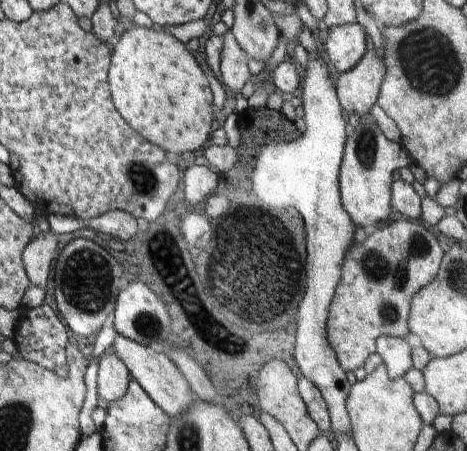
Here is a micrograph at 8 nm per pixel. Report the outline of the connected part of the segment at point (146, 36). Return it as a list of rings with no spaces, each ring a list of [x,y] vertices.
[[[135,25],[133,29],[125,31],[113,47],[107,83],[115,111],[131,129],[135,129],[147,143],[159,147],[163,153],[193,153],[209,141],[213,121],[213,95],[209,83],[201,67],[195,63],[195,57],[191,57],[191,53],[163,29],[143,29]]]

